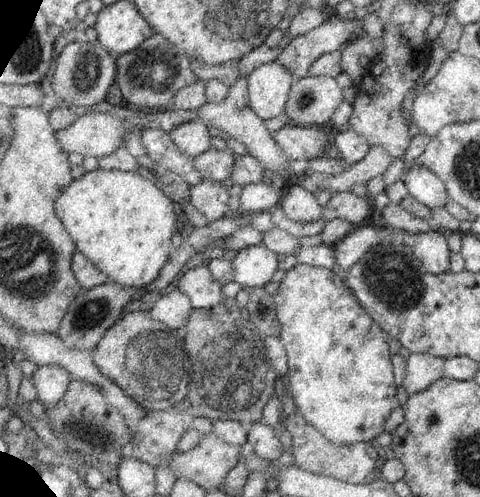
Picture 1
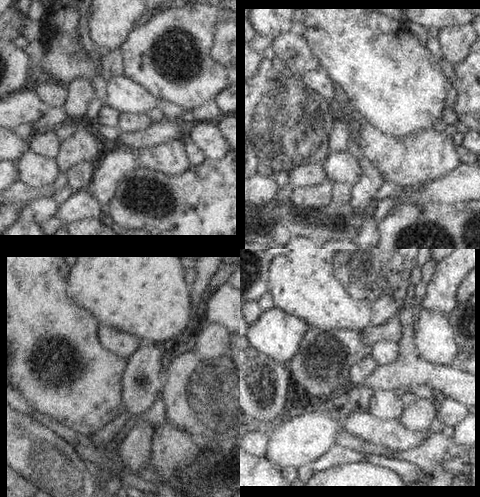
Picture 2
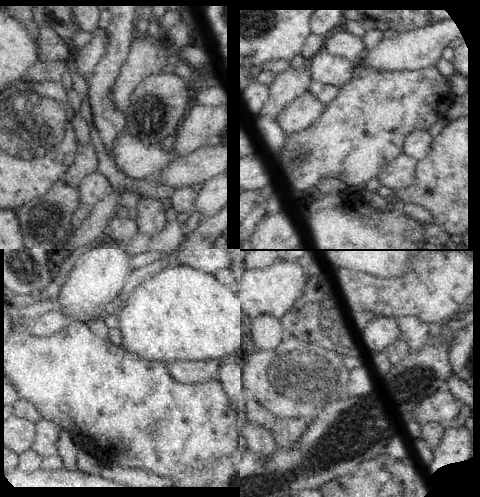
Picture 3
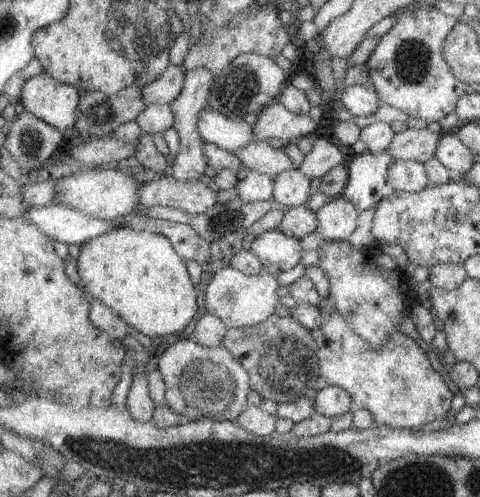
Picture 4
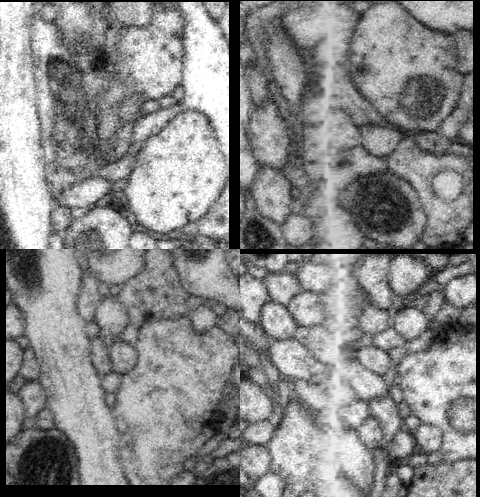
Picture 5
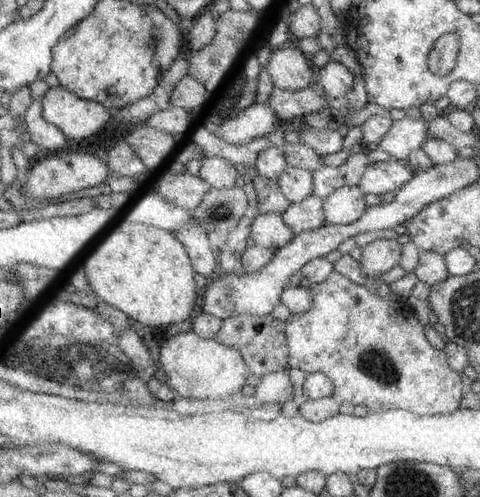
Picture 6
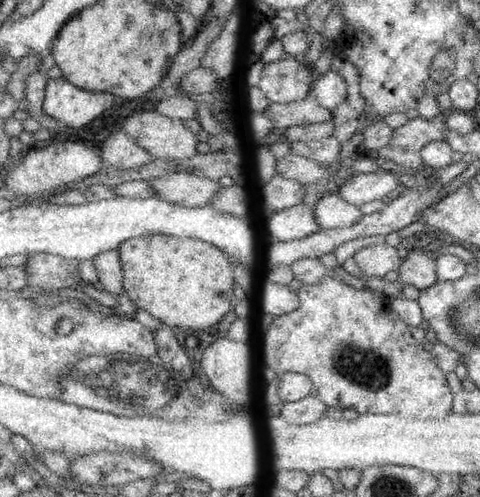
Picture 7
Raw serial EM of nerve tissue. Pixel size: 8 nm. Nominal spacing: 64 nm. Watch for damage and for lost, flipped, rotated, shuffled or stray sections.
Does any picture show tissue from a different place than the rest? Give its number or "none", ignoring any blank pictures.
none

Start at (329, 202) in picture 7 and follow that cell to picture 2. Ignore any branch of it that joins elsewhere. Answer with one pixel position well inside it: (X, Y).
(80, 207)

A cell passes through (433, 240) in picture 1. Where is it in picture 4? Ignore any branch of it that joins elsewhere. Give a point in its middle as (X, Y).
(404, 176)

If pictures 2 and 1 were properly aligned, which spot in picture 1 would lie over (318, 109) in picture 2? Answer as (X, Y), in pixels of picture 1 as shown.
(264, 371)

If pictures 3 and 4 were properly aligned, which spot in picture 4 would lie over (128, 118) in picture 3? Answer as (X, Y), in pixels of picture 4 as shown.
(219, 77)

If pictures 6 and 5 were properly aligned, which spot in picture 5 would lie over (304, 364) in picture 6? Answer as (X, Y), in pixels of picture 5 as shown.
(145, 336)

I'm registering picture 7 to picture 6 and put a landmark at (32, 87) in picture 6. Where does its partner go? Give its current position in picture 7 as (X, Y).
(31, 77)

